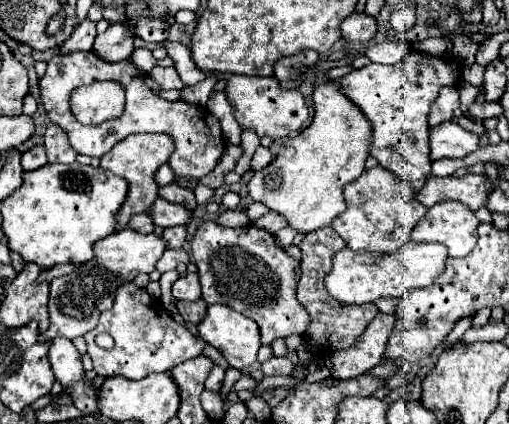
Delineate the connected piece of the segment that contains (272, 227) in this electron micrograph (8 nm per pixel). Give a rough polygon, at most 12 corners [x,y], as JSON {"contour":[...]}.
{"contour":[[269,211],[251,225],[269,233],[283,229],[287,223],[279,213]]}

